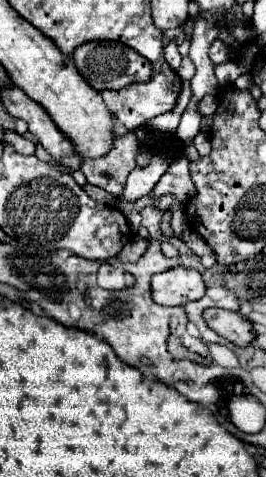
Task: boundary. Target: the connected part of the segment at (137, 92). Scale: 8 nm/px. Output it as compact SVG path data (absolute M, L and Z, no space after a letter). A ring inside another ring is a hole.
M163 64L161 72L155 74L147 84L129 84L129 86L125 86L121 90L105 90L105 92L101 92L101 96L103 96L105 104L109 106L109 110L113 112L113 116L127 130L135 130L137 126L145 124L147 120L151 120L151 118L155 118L159 114L171 112L175 108L179 92L181 92L181 80L179 80L179 76L167 64Z

